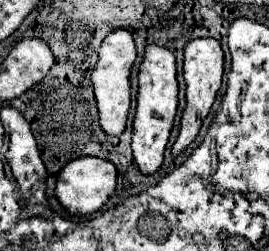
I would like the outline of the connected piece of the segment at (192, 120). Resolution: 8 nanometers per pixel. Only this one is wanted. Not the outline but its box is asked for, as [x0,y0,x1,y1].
[172,38,224,156]

